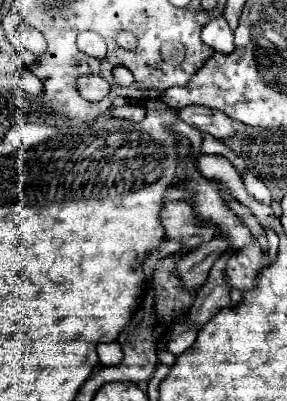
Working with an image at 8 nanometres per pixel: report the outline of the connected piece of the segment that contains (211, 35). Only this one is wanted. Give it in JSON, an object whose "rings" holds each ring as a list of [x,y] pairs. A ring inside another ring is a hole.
{"rings":[[[214,16],[214,20],[210,20],[204,26],[202,40],[214,52],[222,52],[222,54],[234,52],[234,32],[230,30],[228,22],[224,20],[224,16]]]}

